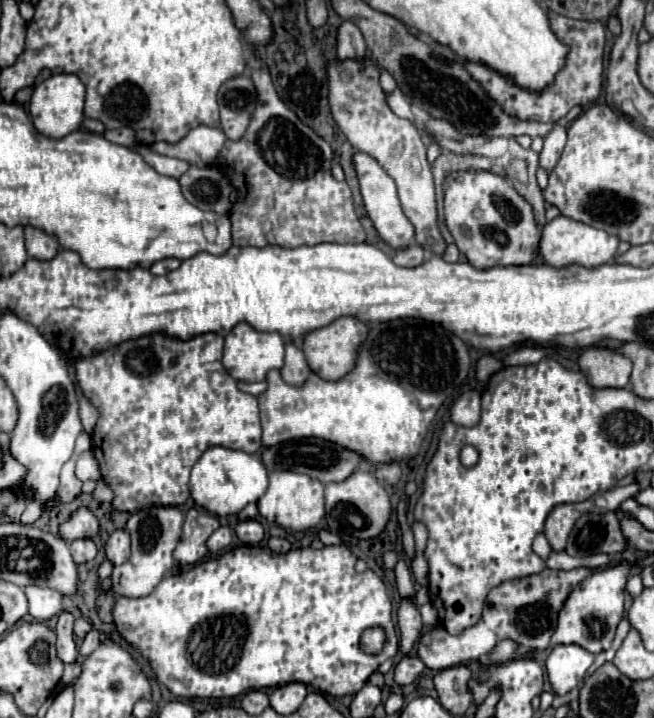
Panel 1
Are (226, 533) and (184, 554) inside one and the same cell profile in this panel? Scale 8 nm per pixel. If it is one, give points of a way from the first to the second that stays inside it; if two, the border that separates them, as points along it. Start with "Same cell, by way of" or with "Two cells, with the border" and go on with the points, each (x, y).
Two cells, with the border (211, 555), (209, 553), (209, 548), (207, 547), (208, 538), (210, 538), (210, 536), (223, 523)

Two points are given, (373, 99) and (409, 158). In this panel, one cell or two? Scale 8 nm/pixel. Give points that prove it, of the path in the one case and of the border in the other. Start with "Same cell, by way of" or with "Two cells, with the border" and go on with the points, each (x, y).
Same cell, by way of (389, 115), (408, 137)

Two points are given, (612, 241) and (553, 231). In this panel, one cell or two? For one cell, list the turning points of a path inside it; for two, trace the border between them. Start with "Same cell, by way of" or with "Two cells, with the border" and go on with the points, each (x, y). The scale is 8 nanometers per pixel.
Same cell, by way of (611, 245), (604, 246), (581, 246), (565, 243)

